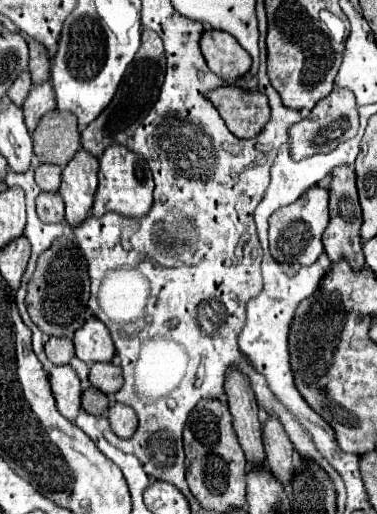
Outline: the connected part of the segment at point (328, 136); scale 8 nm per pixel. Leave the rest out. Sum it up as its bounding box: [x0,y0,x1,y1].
[289,87,359,161]

